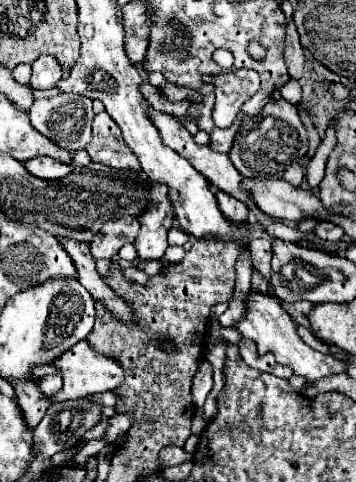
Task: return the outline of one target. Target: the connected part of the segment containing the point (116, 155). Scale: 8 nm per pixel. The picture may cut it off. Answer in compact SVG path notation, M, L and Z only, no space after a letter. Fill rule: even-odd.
M101 112L93 120L93 142L87 146L91 160L107 164L111 168L133 168L139 170L139 160L127 148L121 130L113 124L113 118L107 112Z

